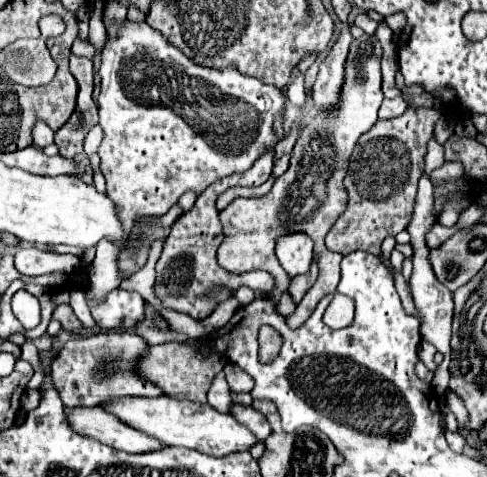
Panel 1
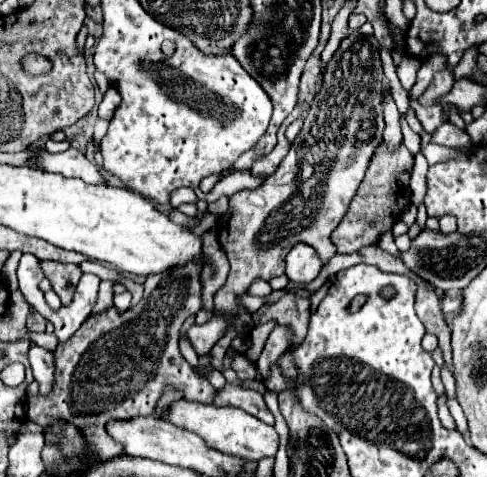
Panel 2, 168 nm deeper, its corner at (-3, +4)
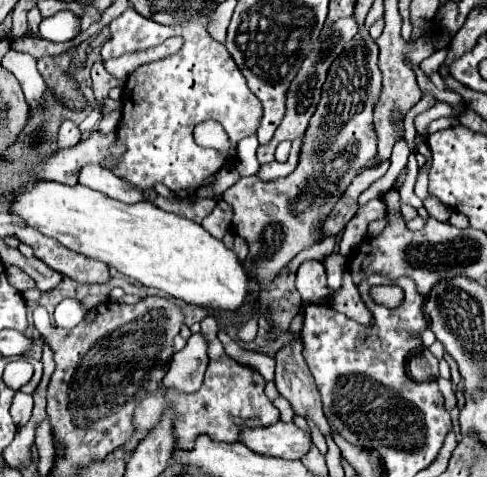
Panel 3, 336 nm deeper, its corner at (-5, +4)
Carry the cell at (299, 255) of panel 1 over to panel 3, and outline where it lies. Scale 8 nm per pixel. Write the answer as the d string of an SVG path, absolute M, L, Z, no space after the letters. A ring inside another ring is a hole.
M306 261L296 273L296 289L302 295L302 301L308 305L330 307L334 291L326 285L326 271L320 261Z

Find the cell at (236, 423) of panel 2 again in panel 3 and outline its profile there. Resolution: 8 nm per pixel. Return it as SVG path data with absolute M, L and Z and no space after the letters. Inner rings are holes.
M278 421L270 427L242 429L244 445L260 455L272 455L282 459L302 459L310 451L310 435L294 423Z

